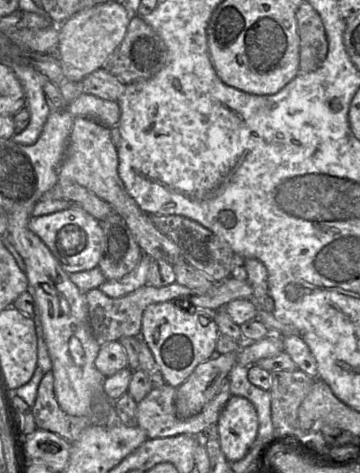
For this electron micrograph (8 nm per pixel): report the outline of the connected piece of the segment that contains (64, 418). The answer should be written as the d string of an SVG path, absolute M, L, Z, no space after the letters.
M52 370L42 377L32 411L37 428L51 431L71 444L93 424L93 420L87 416L73 416L62 410L55 395Z

